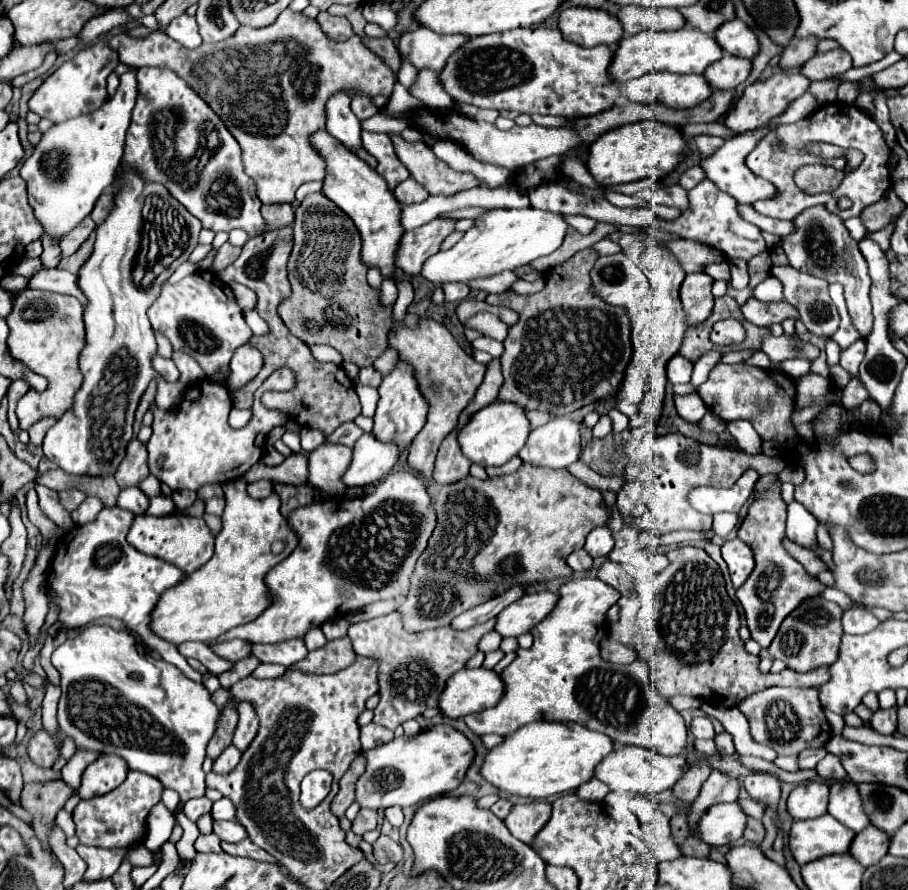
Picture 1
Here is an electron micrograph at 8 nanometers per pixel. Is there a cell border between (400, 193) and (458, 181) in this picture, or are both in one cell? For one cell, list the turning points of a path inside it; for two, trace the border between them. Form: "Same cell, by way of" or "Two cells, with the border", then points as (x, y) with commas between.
Two cells, with the border (410, 177), (414, 178), (417, 182), (419, 182), (419, 184), (423, 184), (423, 186), (427, 189), (427, 192), (429, 192), (430, 195)

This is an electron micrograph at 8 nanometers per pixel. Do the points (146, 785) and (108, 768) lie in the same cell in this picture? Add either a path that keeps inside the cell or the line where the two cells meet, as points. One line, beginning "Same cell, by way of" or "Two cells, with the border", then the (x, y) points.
Two cells, with the border (82, 799), (94, 798), (95, 796), (102, 796), (112, 792), (126, 780), (130, 769)

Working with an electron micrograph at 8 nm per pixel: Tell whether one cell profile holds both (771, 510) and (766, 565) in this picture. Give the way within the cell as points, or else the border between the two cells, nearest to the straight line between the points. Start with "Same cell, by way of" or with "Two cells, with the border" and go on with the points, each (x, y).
Same cell, by way of (766, 552)

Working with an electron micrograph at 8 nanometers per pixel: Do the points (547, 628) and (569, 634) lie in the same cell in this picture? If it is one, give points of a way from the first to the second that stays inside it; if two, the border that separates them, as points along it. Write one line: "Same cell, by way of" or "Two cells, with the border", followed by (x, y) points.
Same cell, by way of (550, 633)

